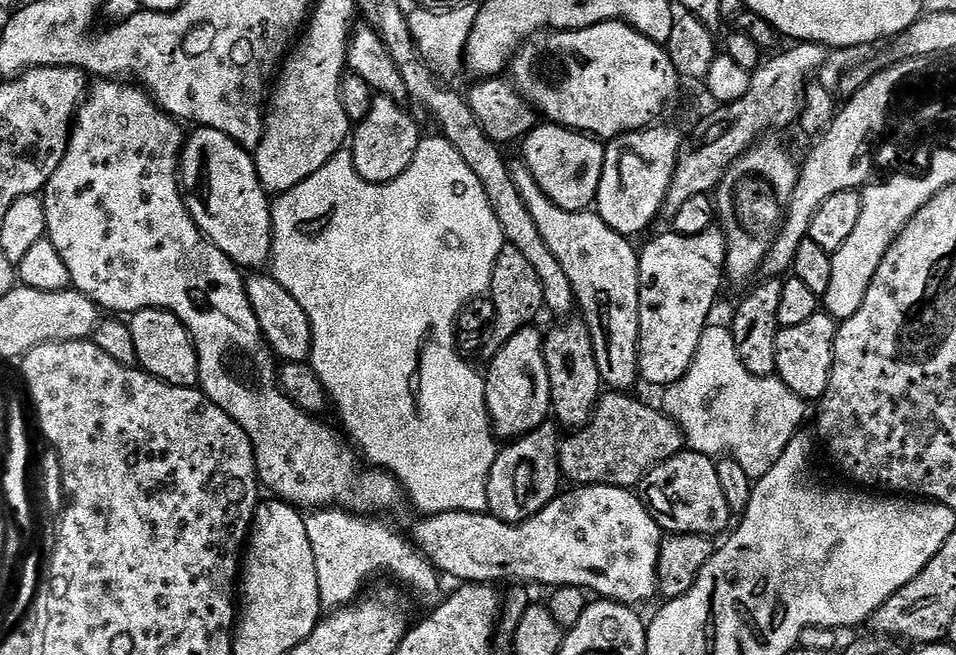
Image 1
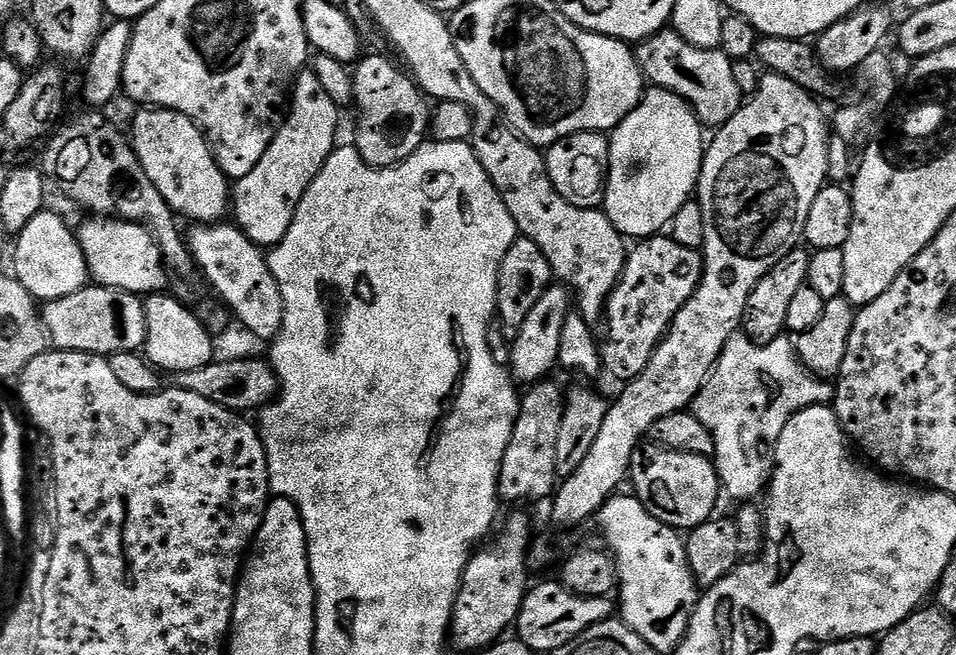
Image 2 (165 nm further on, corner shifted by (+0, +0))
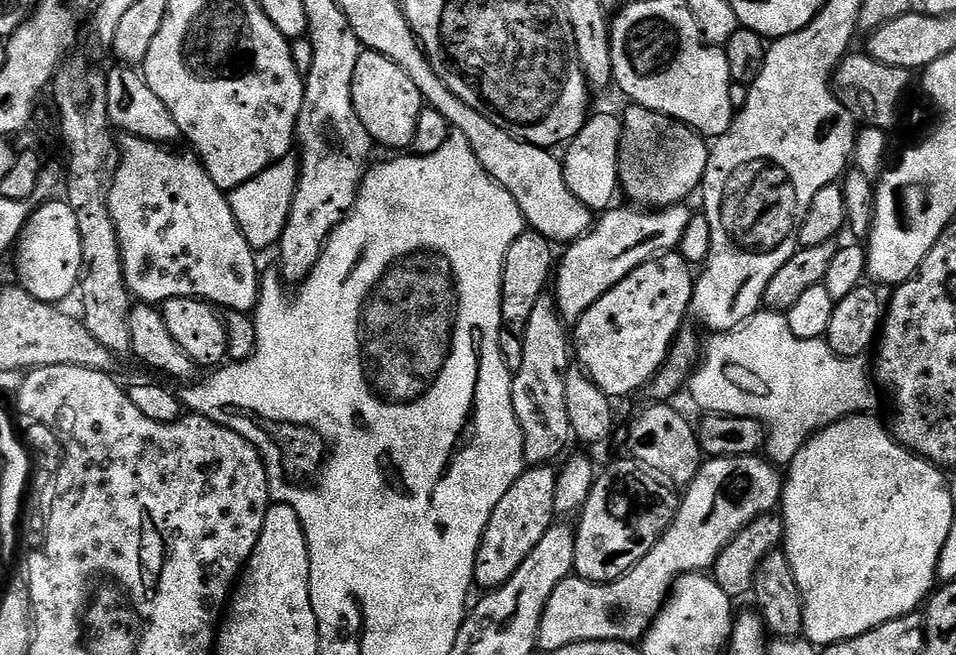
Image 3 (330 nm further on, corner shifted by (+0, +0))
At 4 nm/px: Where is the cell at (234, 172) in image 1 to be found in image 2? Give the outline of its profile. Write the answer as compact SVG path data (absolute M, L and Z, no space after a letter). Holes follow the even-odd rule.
M144 106L139 111L132 120L132 149L142 162L142 170L146 170L146 178L150 178L154 186L158 186L158 194L166 198L177 217L184 219L185 216L188 220L196 220L192 222L200 226L211 226L223 221L230 212L230 181L218 166L212 145L208 143L202 129L193 120L186 118L186 114L178 114L169 108Z

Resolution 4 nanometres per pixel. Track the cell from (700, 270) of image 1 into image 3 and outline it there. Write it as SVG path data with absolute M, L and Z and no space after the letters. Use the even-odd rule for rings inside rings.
M679 251L667 252L626 274L576 321L574 356L580 359L579 367L610 398L647 389L685 327L684 319L689 319L693 287L693 265Z

